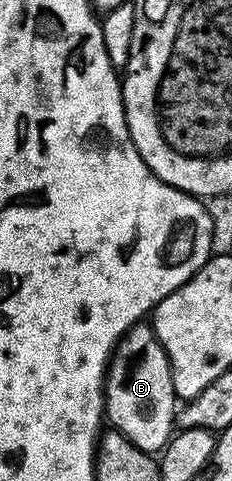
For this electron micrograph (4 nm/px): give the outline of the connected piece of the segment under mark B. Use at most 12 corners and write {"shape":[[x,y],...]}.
{"shape":[[151,324],[121,337],[108,366],[111,428],[142,451],[172,440],[178,398]]}

